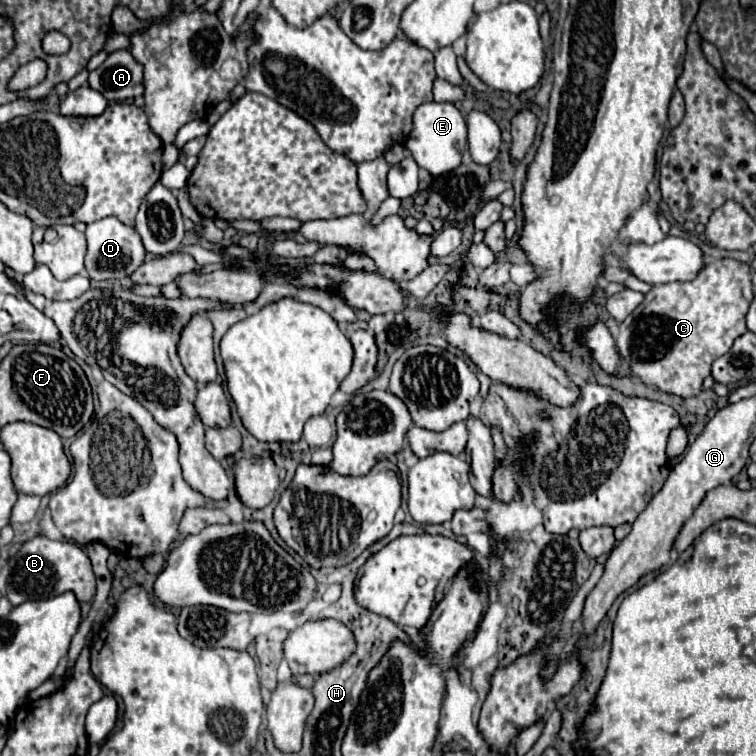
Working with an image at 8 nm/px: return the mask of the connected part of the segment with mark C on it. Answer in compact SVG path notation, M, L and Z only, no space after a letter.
M738 260L708 262L700 270L698 278L690 282L670 282L652 286L644 302L620 324L616 336L620 354L624 362L628 362L628 370L632 370L630 376L646 386L652 386L660 392L668 392L680 398L698 396L702 390L702 380L710 376L712 362L724 356L730 350L732 342L746 332L744 318L752 296L754 294L750 282L750 266Z

